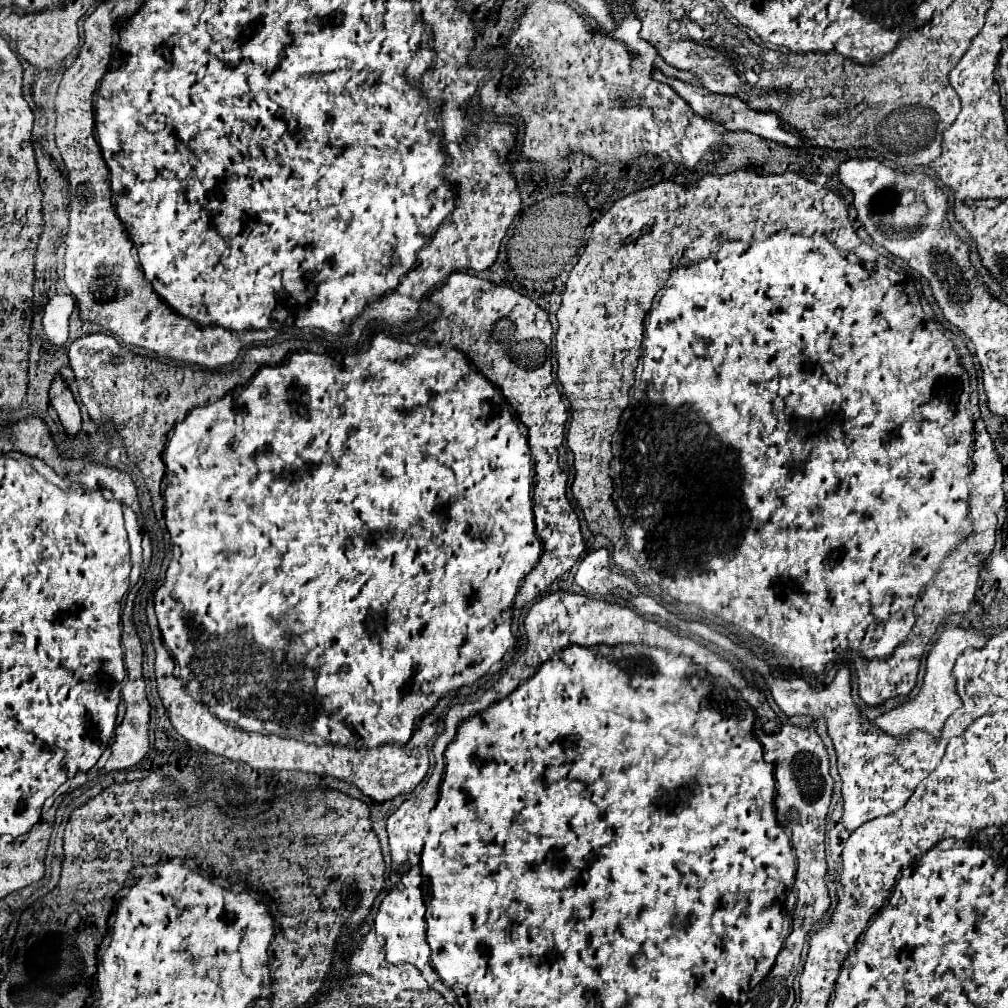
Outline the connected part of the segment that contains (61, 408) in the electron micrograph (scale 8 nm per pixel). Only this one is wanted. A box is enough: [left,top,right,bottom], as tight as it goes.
[50,376,82,438]

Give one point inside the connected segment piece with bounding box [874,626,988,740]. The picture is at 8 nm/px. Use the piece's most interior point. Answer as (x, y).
(936, 700)

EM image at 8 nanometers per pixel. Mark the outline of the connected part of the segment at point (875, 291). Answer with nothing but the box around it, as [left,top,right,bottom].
[554,170,1004,706]

